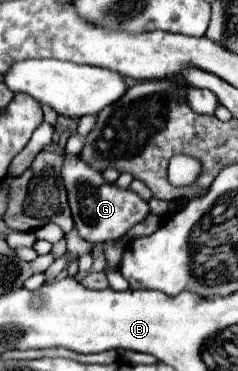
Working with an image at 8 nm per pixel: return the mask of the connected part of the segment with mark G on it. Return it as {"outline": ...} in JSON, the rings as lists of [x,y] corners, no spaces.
{"outline":[[[65,155],[61,177],[67,189],[69,207],[73,213],[79,235],[89,243],[105,243],[123,237],[135,223],[149,215],[149,205],[137,193],[119,189],[115,183],[107,183],[103,173],[81,159],[81,155]]]}

